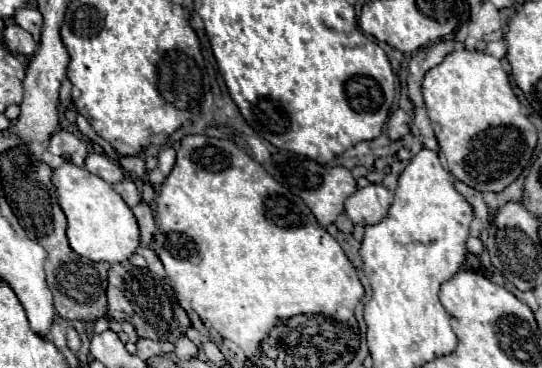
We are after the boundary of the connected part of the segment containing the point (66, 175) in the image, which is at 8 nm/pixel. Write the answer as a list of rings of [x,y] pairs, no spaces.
[[[64,161],[54,169],[52,181],[56,183],[60,207],[68,219],[68,243],[78,255],[90,261],[122,263],[136,253],[140,247],[136,217],[110,183],[70,161]]]

